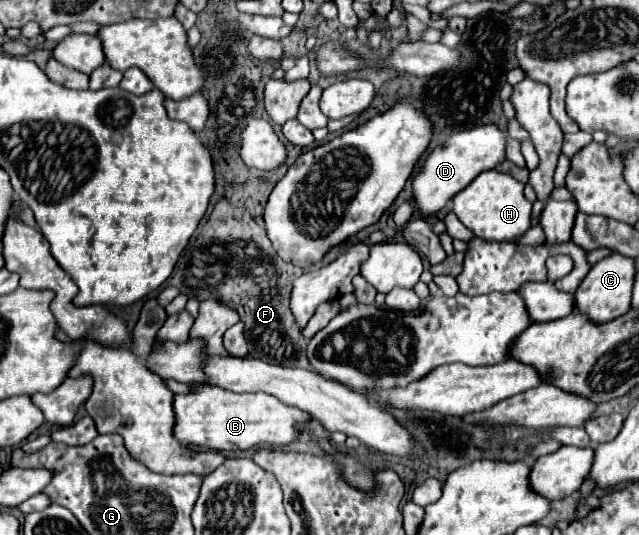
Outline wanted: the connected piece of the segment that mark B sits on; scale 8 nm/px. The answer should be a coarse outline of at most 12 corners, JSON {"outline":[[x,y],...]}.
{"outline":[[199,384],[173,436],[217,452],[289,444],[303,410]]}

